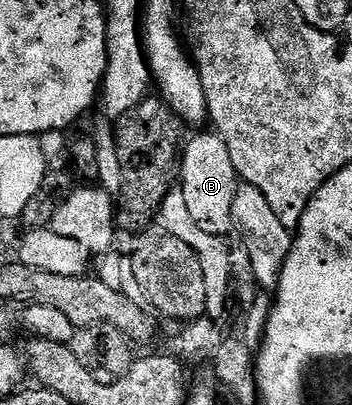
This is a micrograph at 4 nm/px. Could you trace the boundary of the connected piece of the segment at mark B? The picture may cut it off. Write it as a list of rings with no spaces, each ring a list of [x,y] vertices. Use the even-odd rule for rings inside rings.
[[[215,132],[209,134],[197,134],[193,139],[184,143],[181,152],[181,165],[179,167],[179,189],[183,192],[183,201],[187,203],[187,209],[191,212],[191,216],[195,220],[195,224],[199,224],[199,228],[203,228],[203,232],[211,232],[211,236],[220,238],[228,235],[229,229],[234,229],[233,220],[233,204],[235,202],[235,192],[239,185],[237,169],[235,164],[231,164],[231,152],[227,152],[227,144]]]

